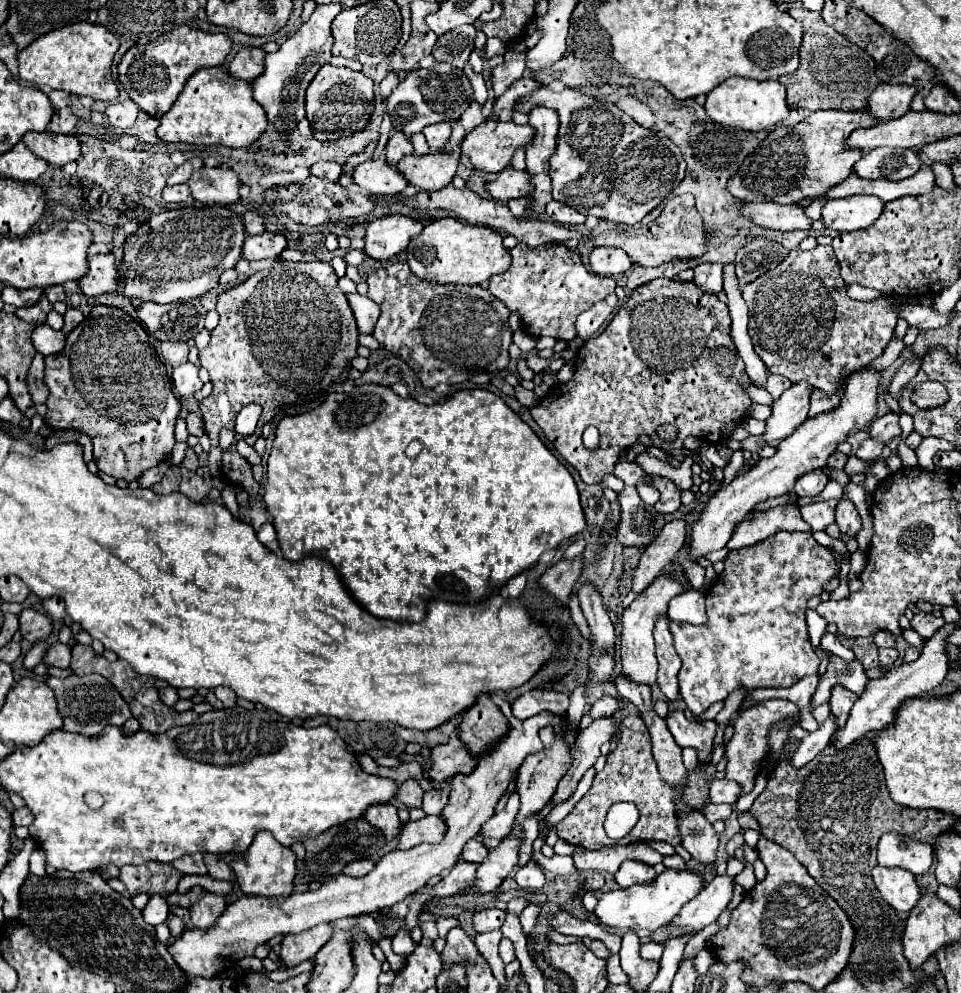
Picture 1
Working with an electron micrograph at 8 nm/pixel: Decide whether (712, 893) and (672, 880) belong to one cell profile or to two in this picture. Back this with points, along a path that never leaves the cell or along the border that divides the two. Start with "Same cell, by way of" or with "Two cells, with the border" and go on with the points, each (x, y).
Two cells, with the border (671, 922), (672, 918), (675, 918), (676, 914), (679, 914), (680, 910), (691, 899), (699, 895), (700, 890), (703, 890), (704, 887)

